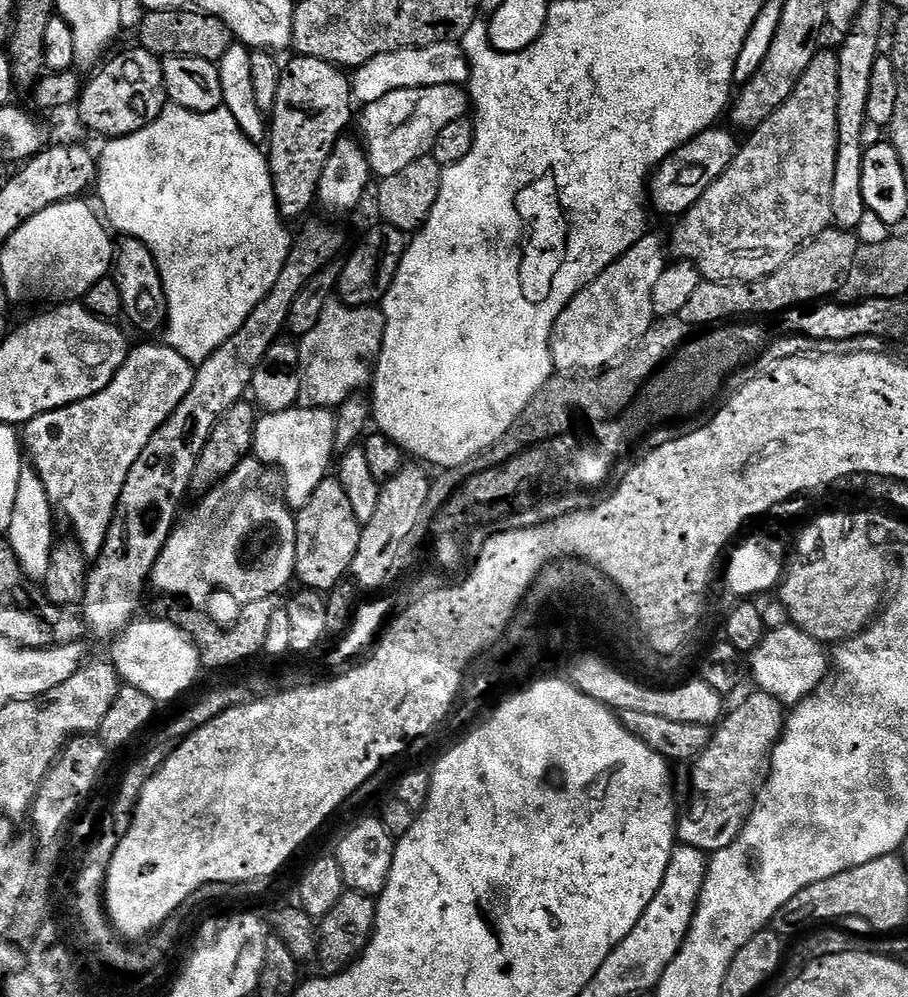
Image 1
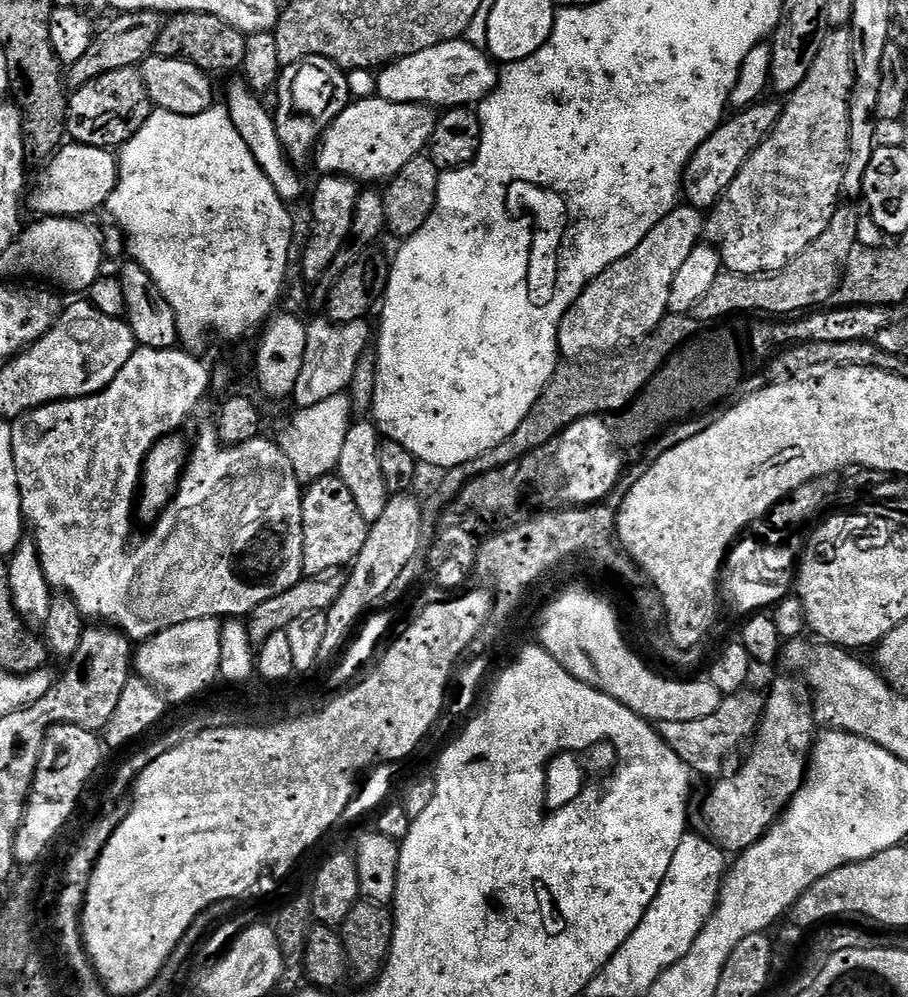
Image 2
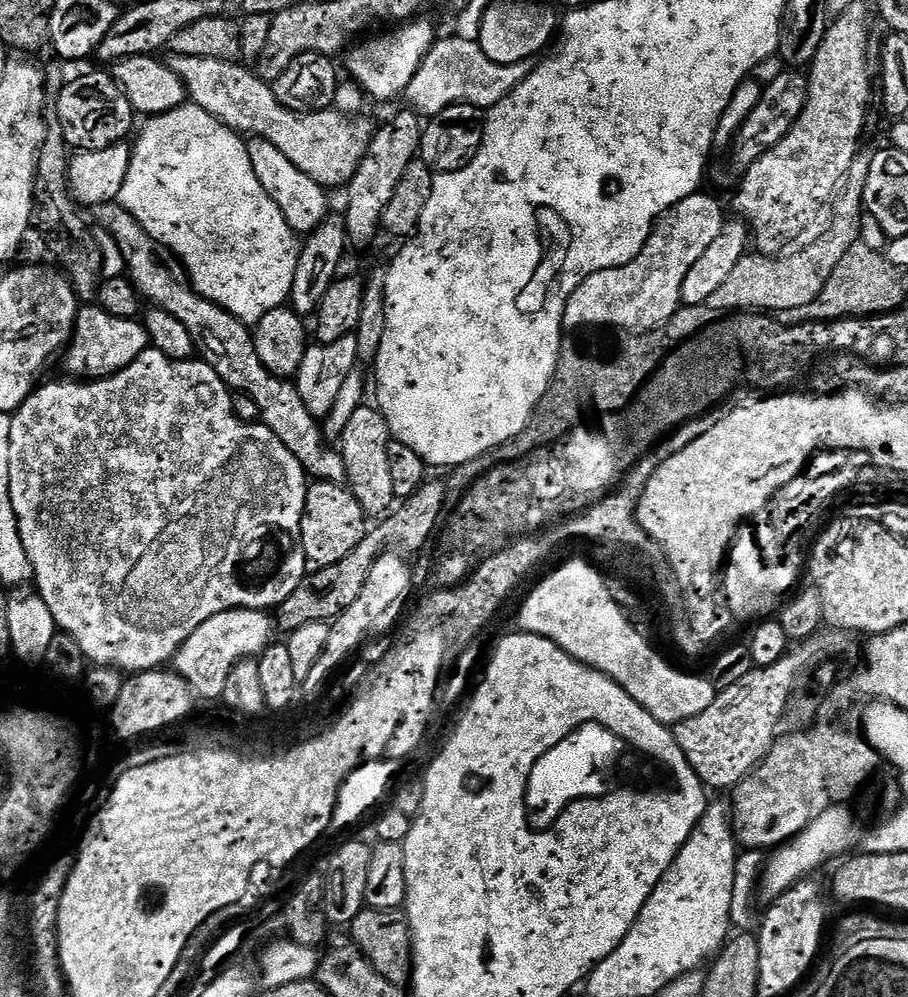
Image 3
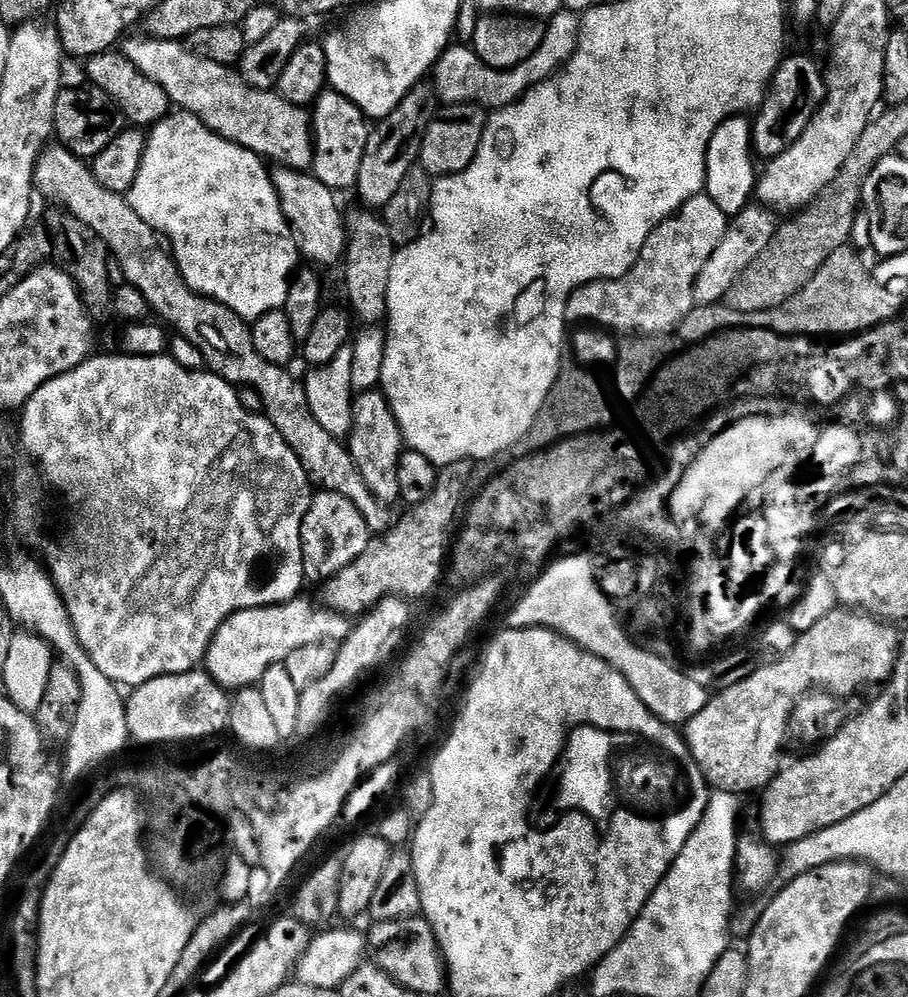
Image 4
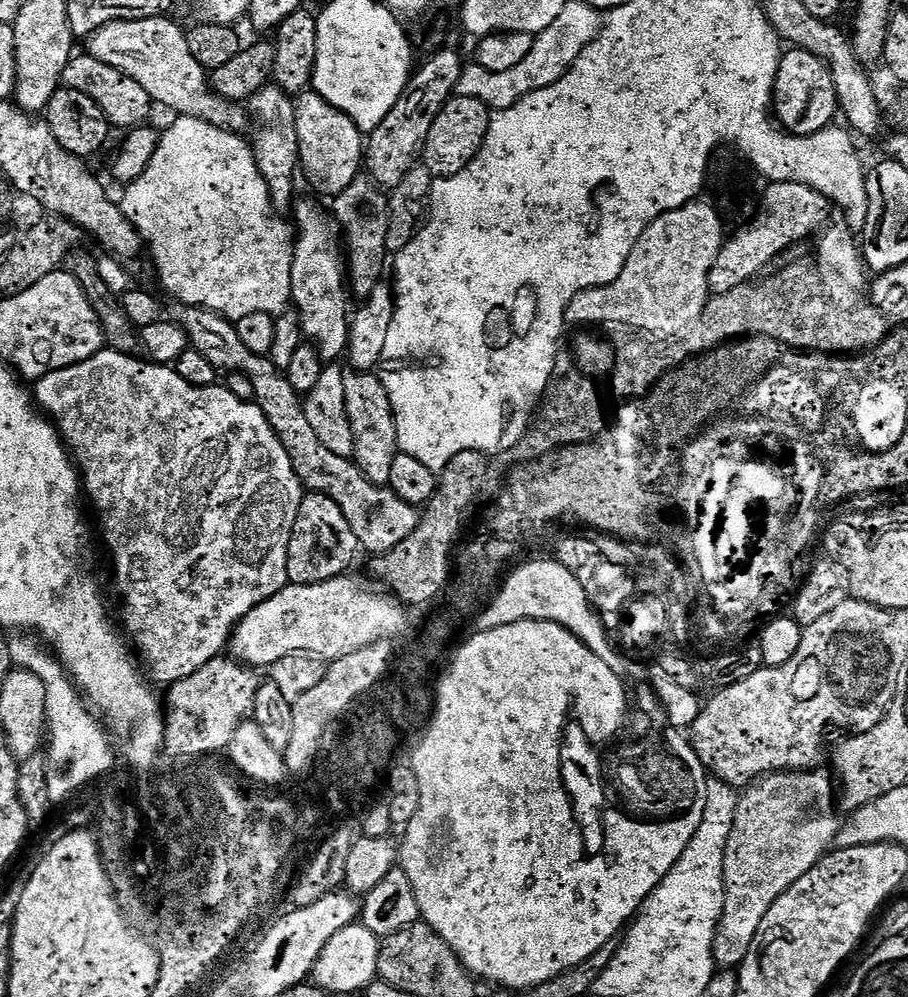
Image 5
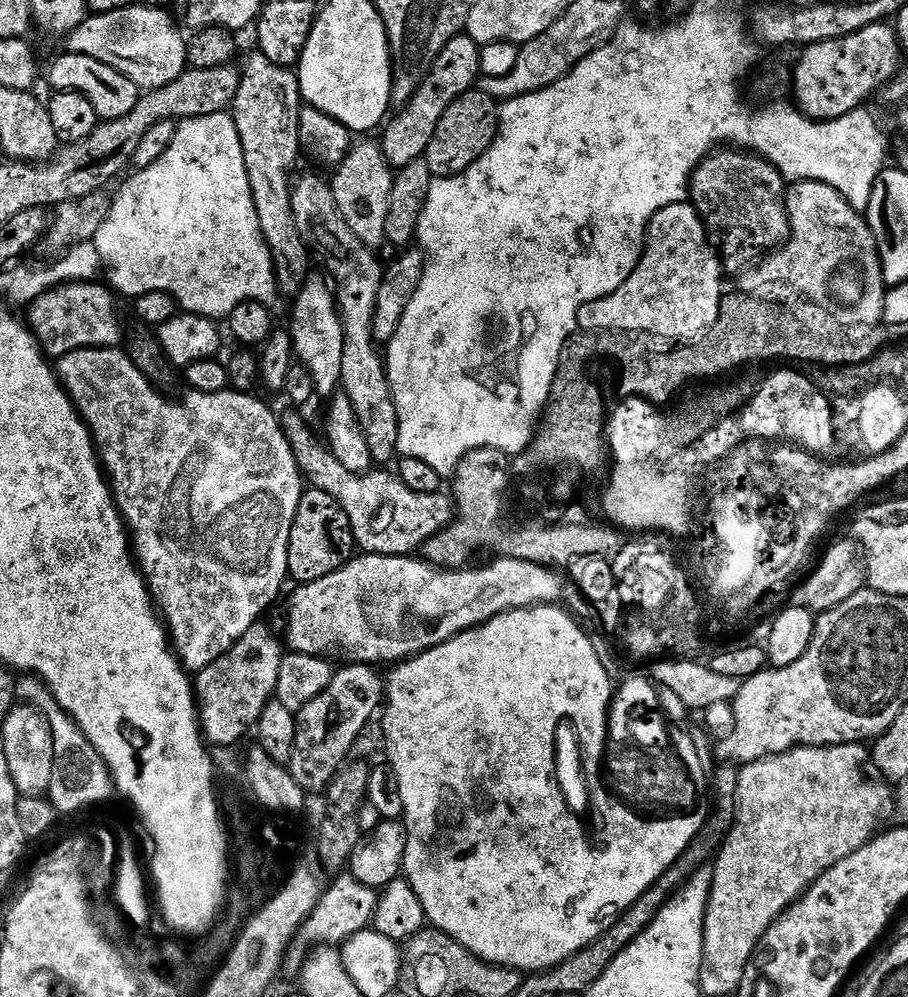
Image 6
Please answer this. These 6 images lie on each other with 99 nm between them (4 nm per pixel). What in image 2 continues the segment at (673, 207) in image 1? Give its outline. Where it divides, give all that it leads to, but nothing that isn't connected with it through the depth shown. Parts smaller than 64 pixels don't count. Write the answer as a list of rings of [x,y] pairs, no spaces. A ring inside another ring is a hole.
[[[767,100],[739,109],[733,120],[725,119],[720,127],[714,130],[714,134],[710,134],[710,138],[706,138],[702,146],[698,146],[684,171],[682,196],[691,207],[701,210],[714,207],[730,186],[730,182],[738,178],[738,170],[742,170],[746,158],[750,158],[750,154],[754,154],[754,150],[758,150],[760,143],[774,130],[780,117],[781,105]]]

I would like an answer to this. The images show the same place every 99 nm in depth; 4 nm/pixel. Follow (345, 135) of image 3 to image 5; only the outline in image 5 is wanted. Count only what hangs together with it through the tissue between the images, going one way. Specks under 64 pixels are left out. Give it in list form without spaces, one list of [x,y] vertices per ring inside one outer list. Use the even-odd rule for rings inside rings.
[[[155,16],[145,20],[110,22],[90,37],[86,44],[87,51],[94,58],[98,58],[98,62],[106,62],[106,66],[114,66],[130,78],[134,78],[134,82],[138,82],[138,86],[142,86],[142,90],[146,90],[146,94],[150,94],[153,102],[159,107],[161,104],[162,107],[169,108],[172,114],[193,116],[199,120],[210,122],[227,132],[243,133],[245,131],[243,128],[250,124],[249,113],[245,109],[244,113],[240,109],[243,107],[237,101],[227,100],[218,95],[217,92],[212,91],[209,73],[194,59],[194,54],[190,54],[185,29],[183,27],[180,29],[174,21],[168,19],[172,18]]]

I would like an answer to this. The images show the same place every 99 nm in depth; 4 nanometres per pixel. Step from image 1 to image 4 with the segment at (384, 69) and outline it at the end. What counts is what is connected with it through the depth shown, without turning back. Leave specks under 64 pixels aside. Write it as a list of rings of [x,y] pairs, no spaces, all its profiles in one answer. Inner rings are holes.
[[[567,10],[557,12],[547,25],[542,46],[538,46],[538,50],[530,54],[526,62],[513,68],[490,66],[482,62],[482,58],[478,58],[475,48],[465,46],[460,42],[453,43],[445,48],[444,53],[436,62],[434,87],[437,97],[445,105],[479,104],[485,110],[495,110],[513,104],[534,86],[538,86],[544,80],[549,80],[555,72],[560,71],[568,63],[580,41],[580,22],[581,17],[575,12]]]

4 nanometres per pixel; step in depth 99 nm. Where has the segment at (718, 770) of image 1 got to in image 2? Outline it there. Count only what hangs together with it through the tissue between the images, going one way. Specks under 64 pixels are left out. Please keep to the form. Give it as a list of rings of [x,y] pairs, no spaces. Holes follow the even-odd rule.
[[[792,680],[773,682],[772,689],[764,696],[764,712],[760,716],[760,727],[751,741],[753,744],[748,757],[741,762],[740,769],[733,776],[725,775],[713,783],[717,784],[709,790],[708,797],[700,808],[701,814],[704,815],[703,831],[708,839],[717,844],[726,854],[742,853],[754,842],[758,842],[758,838],[764,836],[765,832],[780,819],[781,812],[788,807],[789,799],[794,792],[792,779],[803,773],[806,757],[814,743],[814,731],[812,732],[814,708],[810,703],[809,693],[801,688]]]

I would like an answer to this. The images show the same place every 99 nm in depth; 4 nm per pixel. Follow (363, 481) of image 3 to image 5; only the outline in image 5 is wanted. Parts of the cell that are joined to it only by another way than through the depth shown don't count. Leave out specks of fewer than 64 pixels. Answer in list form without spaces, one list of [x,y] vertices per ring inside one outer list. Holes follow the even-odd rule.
[[[349,371],[344,377],[346,382],[346,414],[350,418],[350,430],[354,430],[354,454],[351,459],[362,470],[362,474],[370,482],[387,486],[390,482],[390,470],[397,454],[396,419],[390,406],[390,394],[386,394],[386,386],[379,375],[372,372]]]

